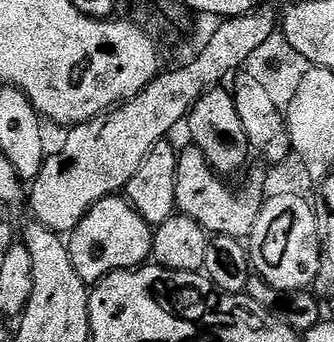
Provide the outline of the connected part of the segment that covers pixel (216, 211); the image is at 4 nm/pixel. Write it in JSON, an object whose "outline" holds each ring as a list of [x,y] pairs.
{"outline":[[[195,147],[181,148],[178,153],[176,172],[176,207],[183,216],[194,219],[209,235],[232,236],[239,239],[251,238],[254,223],[260,214],[260,206],[265,200],[264,185],[252,181],[248,193],[232,193],[221,174],[212,168],[202,150]]]}

